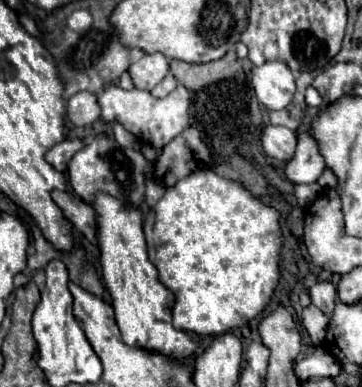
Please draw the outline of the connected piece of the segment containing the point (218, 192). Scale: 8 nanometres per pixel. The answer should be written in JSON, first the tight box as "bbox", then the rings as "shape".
{"bbox":[143,170,281,336],"shape":[[[197,170],[163,194],[143,224],[149,260],[159,270],[159,280],[175,294],[173,326],[199,336],[219,336],[245,326],[271,302],[281,268],[281,212],[253,196],[241,182],[217,176],[213,170]]]}

